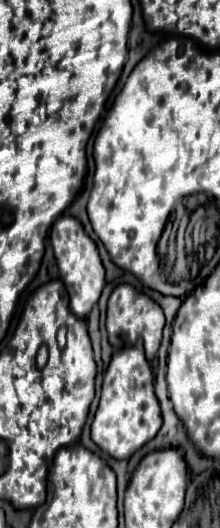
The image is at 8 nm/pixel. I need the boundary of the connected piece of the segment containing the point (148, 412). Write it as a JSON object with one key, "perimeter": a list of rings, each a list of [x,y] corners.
{"perimeter":[[[129,346],[127,350],[117,350],[111,356],[111,362],[103,374],[101,400],[99,400],[99,408],[95,412],[95,420],[91,424],[91,440],[109,456],[123,460],[123,458],[131,458],[141,446],[145,446],[151,438],[155,438],[161,424],[163,424],[163,420],[161,420],[159,400],[153,390],[153,372],[143,354],[143,346]]]}

